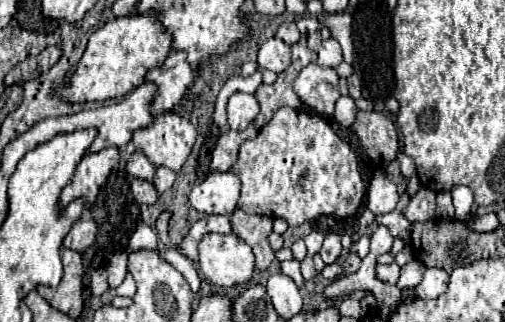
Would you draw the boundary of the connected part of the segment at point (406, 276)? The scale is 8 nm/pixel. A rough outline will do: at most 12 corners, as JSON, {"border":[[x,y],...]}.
{"border":[[402,267],[398,287],[416,289],[426,267]]}

